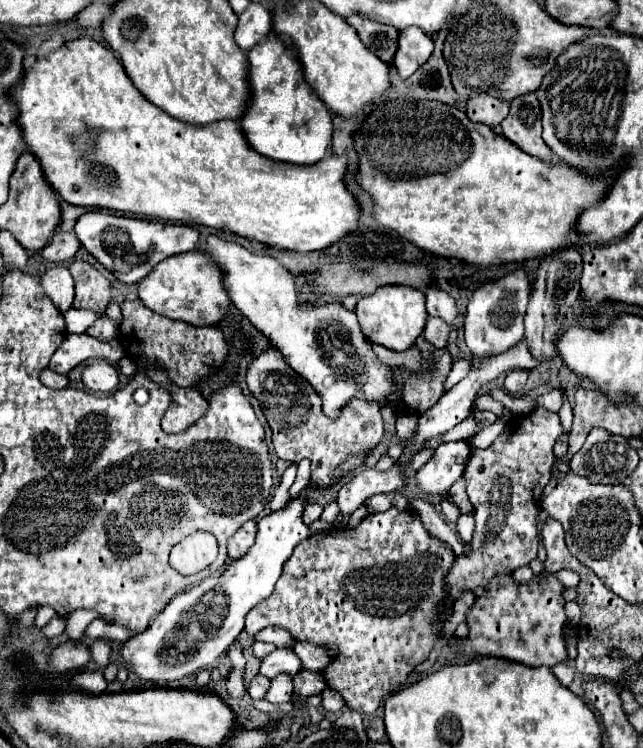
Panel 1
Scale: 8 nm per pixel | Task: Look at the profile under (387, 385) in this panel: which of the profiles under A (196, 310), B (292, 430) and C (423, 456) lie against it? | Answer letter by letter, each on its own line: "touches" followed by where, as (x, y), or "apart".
A: touches (223, 274)
B: touches (317, 391)
C: apart

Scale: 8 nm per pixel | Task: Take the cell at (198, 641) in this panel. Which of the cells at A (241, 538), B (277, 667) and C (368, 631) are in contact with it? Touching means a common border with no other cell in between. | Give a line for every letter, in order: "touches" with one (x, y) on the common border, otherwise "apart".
A: touches (250, 546)
B: apart
C: touches (276, 580)

